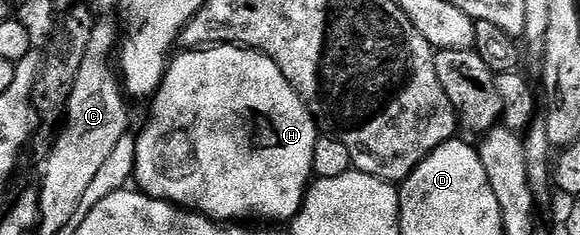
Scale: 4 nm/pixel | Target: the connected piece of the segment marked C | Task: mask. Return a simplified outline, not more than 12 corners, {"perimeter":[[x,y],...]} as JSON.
{"perimeter":[[93,28],[44,160],[43,203],[70,216],[130,130],[109,54]]}

